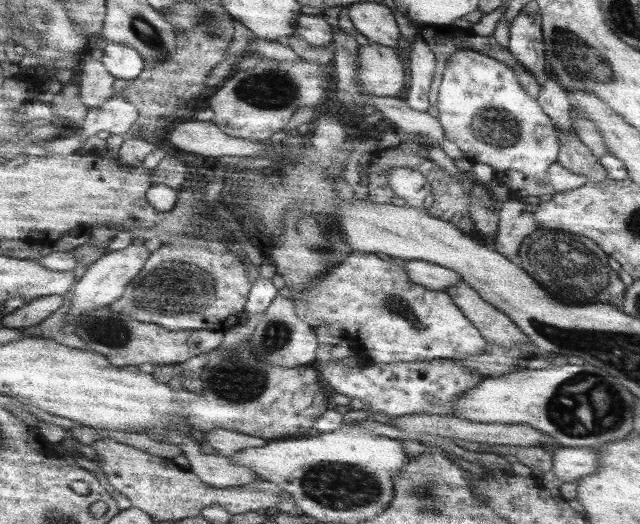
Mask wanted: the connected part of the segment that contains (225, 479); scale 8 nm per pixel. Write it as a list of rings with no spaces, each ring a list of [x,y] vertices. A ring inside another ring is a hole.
[[[191,439],[185,441],[181,445],[181,451],[191,461],[189,471],[199,475],[199,479],[203,479],[203,483],[207,483],[211,487],[217,487],[217,489],[245,487],[245,485],[261,479],[253,469],[237,465],[229,457],[223,457],[219,453],[217,455],[203,453],[199,441],[191,441]]]

